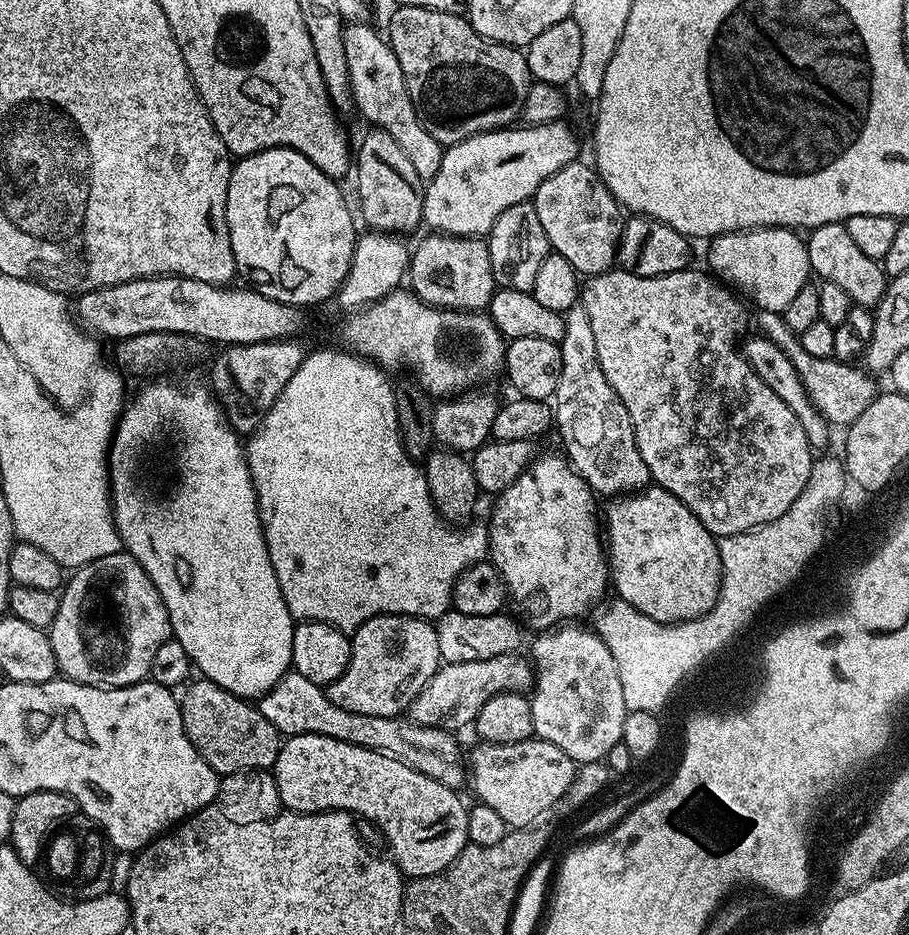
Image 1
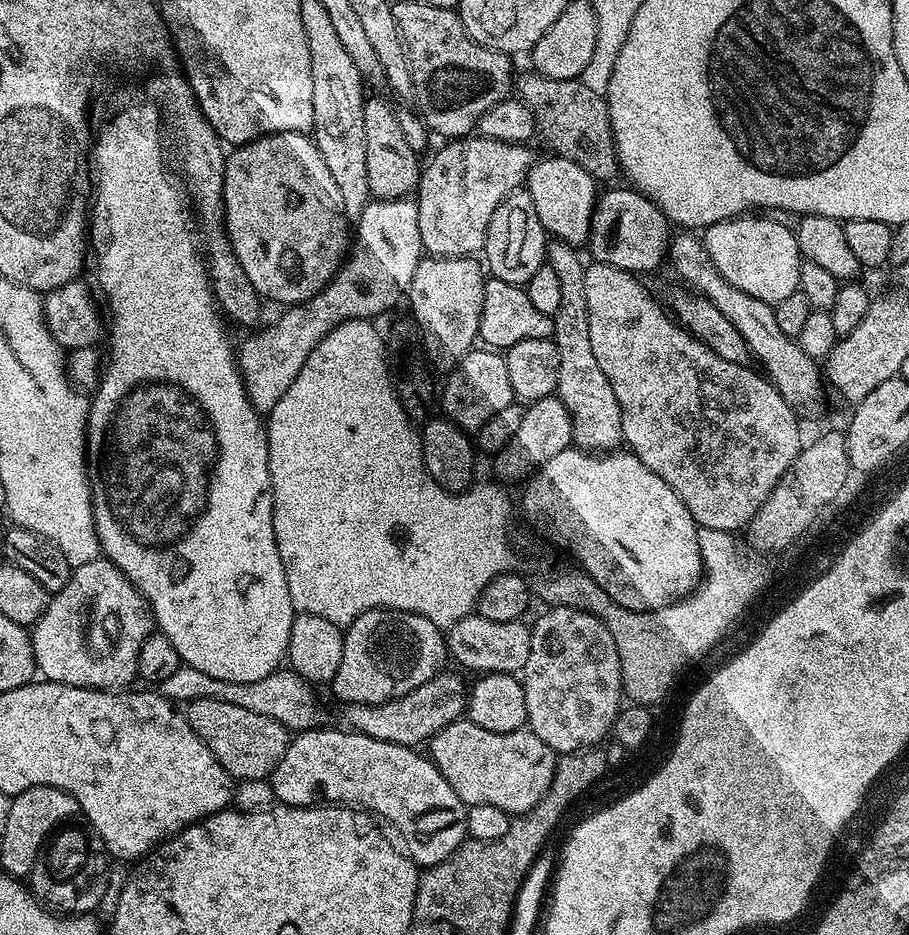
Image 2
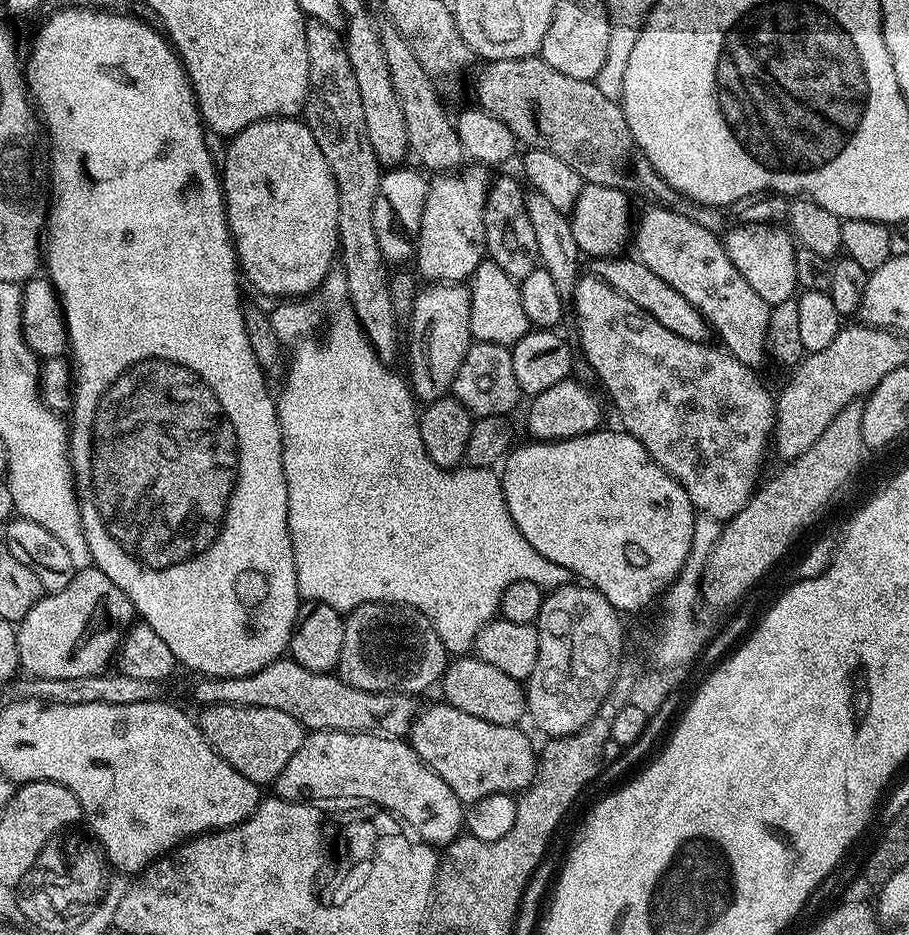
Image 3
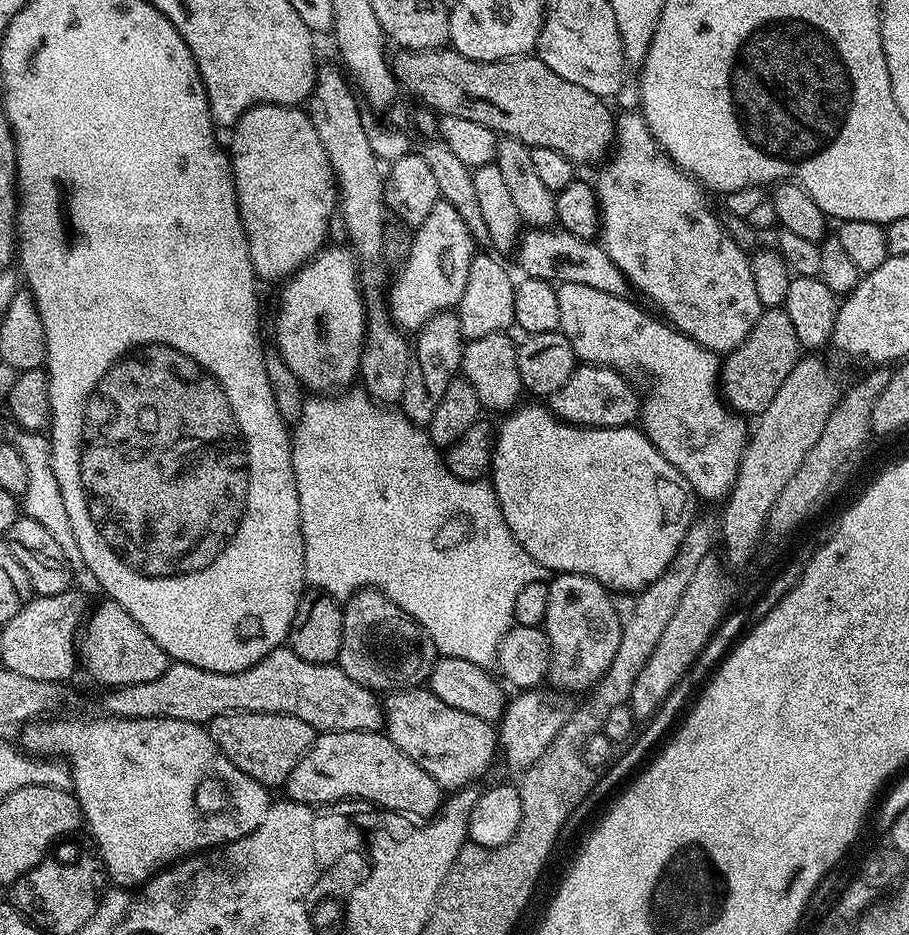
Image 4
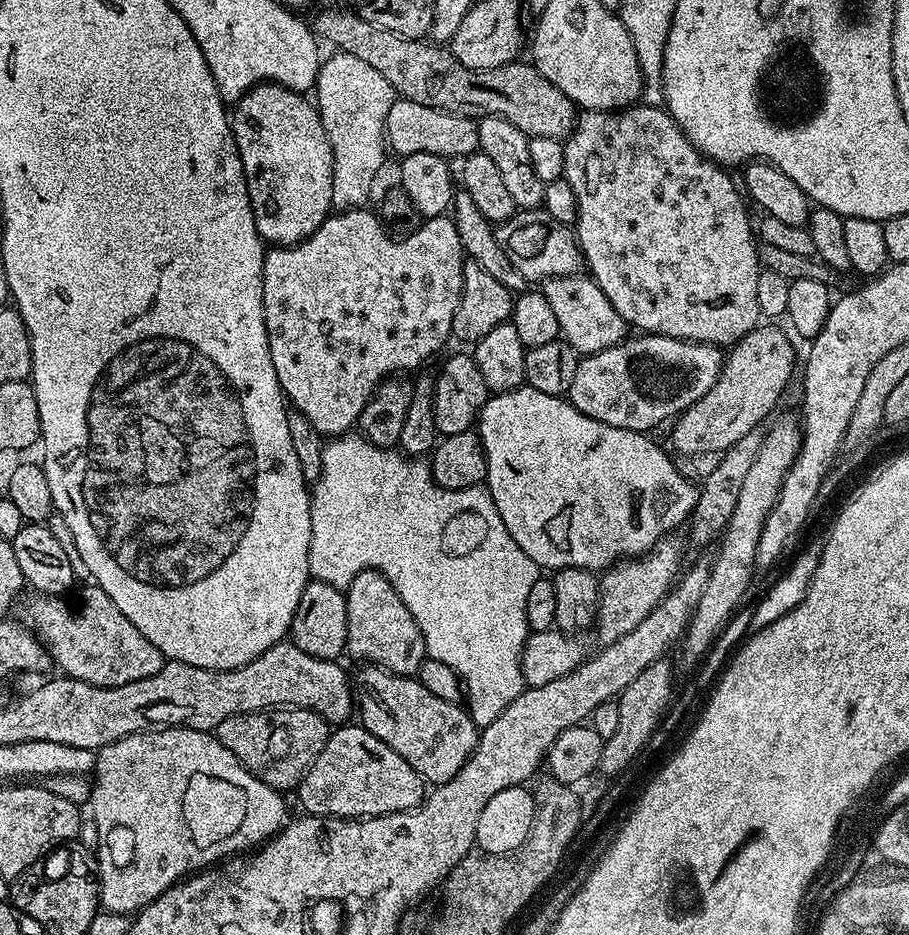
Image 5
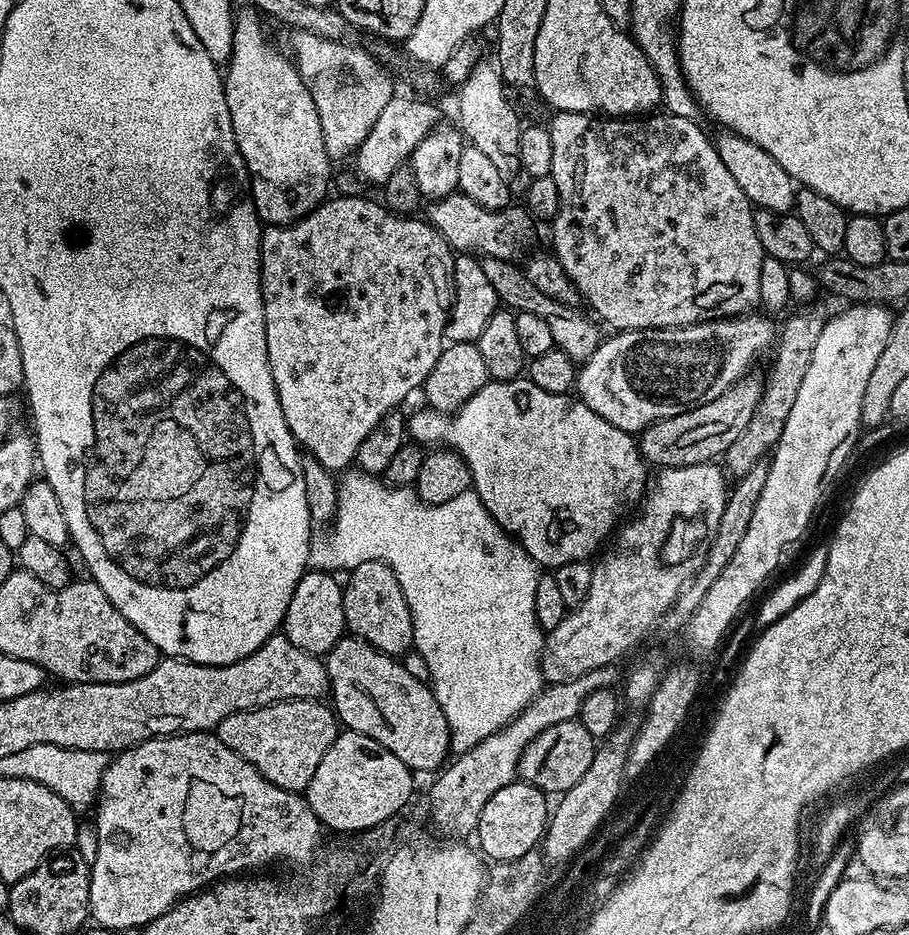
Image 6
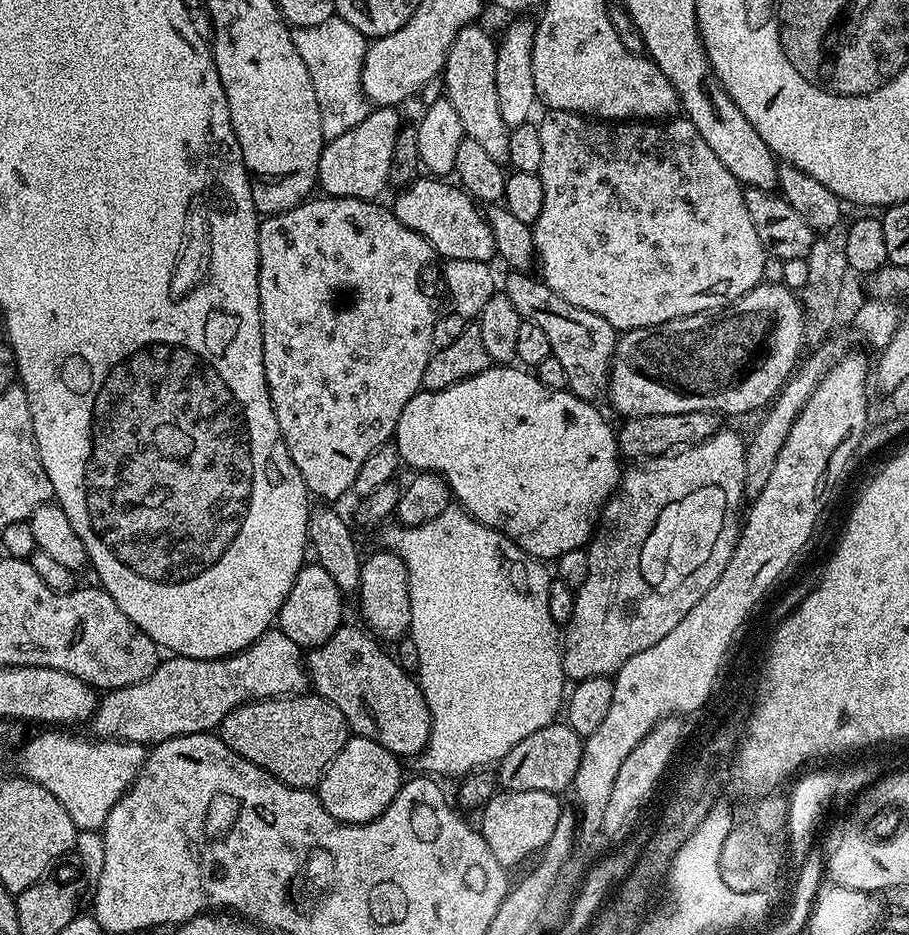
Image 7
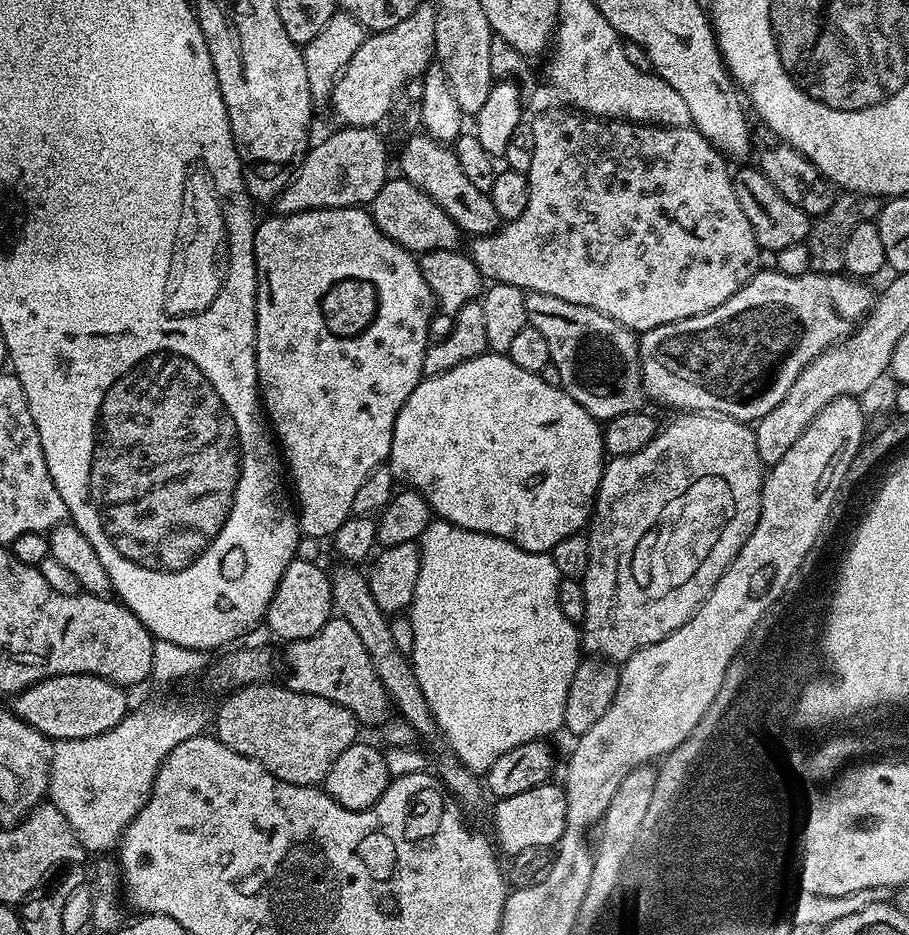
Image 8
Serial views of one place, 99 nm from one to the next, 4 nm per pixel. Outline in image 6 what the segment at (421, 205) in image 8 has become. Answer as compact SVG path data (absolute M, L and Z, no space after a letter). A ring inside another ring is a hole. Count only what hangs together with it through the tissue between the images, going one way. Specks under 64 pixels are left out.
M457 190L451 196L431 201L427 207L428 223L438 230L438 234L442 234L442 238L446 238L446 242L453 250L460 254L475 254L480 258L489 256L499 260L515 261L525 255L524 247L532 240L534 221L527 207L524 206L486 210L478 206L478 202L466 198Z

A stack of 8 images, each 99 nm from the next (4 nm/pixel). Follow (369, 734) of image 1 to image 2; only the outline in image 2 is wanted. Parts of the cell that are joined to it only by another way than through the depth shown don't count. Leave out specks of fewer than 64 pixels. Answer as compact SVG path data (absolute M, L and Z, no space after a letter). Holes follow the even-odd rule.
M182 666L174 670L170 678L162 678L158 691L161 696L180 706L202 698L214 698L218 702L243 706L245 710L254 710L254 714L266 714L266 718L282 722L284 728L296 734L321 727L323 720L320 719L324 716L320 709L320 700L316 697L317 689L291 670L271 672L266 674L266 678L258 678L258 682L222 682L222 678L210 678L210 674L202 674L202 670Z

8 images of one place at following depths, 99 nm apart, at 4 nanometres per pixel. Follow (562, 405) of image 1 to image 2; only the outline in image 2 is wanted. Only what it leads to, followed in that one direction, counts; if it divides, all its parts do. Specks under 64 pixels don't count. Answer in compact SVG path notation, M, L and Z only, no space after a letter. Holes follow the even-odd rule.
M553 239L548 245L546 263L552 267L554 274L558 274L562 302L558 305L556 315L552 317L554 330L552 340L558 346L558 386L555 395L560 397L566 410L572 416L572 438L577 448L583 448L589 452L603 454L621 447L624 435L622 434L622 414L618 406L618 398L614 398L614 389L602 374L602 366L594 358L594 349L590 347L590 310L586 310L586 267L585 261L580 261L580 256L573 245Z

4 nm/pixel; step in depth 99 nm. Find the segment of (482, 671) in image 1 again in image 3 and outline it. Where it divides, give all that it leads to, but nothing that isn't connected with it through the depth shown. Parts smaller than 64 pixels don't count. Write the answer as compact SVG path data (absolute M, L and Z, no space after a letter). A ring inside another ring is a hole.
M281 658L252 676L200 678L192 688L197 705L237 704L286 710L290 718L314 732L365 732L371 736L404 738L412 731L417 697L406 692L371 692L350 686L339 675L306 670L297 660Z

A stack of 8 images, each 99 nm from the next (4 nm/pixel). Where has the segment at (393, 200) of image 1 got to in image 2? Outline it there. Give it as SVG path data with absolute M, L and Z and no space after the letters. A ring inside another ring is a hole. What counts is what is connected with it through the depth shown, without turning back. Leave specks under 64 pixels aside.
M382 97L364 101L366 126L366 174L372 196L376 198L408 198L419 189L422 171L421 157L406 142L397 109L392 109Z

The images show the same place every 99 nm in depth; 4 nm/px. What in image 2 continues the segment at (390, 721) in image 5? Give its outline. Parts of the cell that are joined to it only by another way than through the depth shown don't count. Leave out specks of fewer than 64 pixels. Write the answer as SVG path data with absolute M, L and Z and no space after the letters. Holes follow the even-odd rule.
M467 718L450 722L445 728L438 730L427 741L426 752L442 778L450 782L450 790L458 794L465 806L498 806L498 810L507 812L512 818L530 811L548 793L558 759L558 753L546 746L546 742L542 742L542 738L538 738L538 734L527 727L514 730L510 734L494 734L490 730L482 730L482 726Z

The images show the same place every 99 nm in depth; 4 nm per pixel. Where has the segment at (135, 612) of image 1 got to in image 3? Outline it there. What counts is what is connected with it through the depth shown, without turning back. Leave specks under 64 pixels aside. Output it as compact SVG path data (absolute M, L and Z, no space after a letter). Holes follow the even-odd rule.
M95 566L81 568L73 576L70 586L57 592L41 596L38 603L32 607L30 614L22 618L16 625L16 641L18 642L18 658L20 668L29 677L37 680L61 680L62 678L87 678L90 674L109 671L114 657L120 647L124 633L132 627L134 613L130 598L102 570Z

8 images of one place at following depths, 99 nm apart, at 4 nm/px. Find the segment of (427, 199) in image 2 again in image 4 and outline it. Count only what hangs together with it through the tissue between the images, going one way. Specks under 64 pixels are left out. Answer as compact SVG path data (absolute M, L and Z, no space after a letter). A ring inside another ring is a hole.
M440 199L430 210L430 218L415 229L412 237L410 258L404 267L399 269L396 281L387 289L387 311L401 329L418 330L430 318L440 312L455 309L462 298L462 290L466 290L466 278L470 274L470 262L476 255L478 245L472 239L470 230L466 230L466 222L462 222L458 210Z

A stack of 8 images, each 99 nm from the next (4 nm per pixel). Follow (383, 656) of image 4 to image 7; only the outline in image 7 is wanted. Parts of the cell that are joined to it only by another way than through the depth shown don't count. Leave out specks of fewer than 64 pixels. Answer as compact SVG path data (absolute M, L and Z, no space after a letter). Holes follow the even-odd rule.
M379 550L360 565L360 616L363 627L381 641L395 642L409 635L412 627L410 618L410 586L406 562L397 552Z

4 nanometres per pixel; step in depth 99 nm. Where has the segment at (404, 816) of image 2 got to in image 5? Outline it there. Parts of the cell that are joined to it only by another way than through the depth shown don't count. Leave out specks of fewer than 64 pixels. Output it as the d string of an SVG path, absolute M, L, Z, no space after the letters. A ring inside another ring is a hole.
M340 726L329 735L326 746L322 746L322 750L318 754L318 758L314 758L314 762L305 770L304 776L300 779L298 785L298 793L300 792L300 804L308 811L309 817L313 816L342 816L345 818L363 818L365 816L385 816L391 812L411 812L412 809L421 807L422 801L426 795L425 781L412 769L410 762L406 762L406 758L402 758L398 754L394 754L394 750L390 750L390 746L386 746L386 742L382 742L378 738L374 738L374 734L367 732L362 726L356 728L348 728L352 726Z

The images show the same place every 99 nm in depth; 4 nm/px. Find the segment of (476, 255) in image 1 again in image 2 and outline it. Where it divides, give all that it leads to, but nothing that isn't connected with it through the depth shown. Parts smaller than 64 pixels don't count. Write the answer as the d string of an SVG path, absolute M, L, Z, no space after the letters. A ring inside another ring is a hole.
M425 255L418 262L418 270L414 270L414 278L406 293L406 304L412 307L410 316L416 321L416 326L420 330L426 359L437 373L451 372L453 368L458 367L464 356L473 351L475 344L472 343L477 343L480 334L485 279L486 272L481 261L472 256Z

